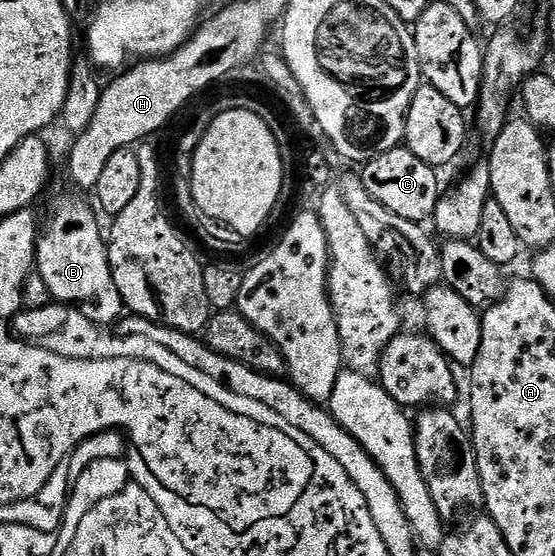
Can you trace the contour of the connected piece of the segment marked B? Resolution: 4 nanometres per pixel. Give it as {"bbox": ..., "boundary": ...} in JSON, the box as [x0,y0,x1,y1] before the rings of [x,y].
{"bbox":[35,197,126,327],"boundary":[[[61,197],[54,203],[53,214],[46,225],[44,222],[43,232],[37,238],[35,273],[41,276],[54,302],[71,305],[94,325],[106,327],[120,322],[126,307],[121,302],[119,287],[115,287],[115,279],[111,275],[103,225],[101,229],[97,222],[98,214],[90,205],[77,197]]]}

